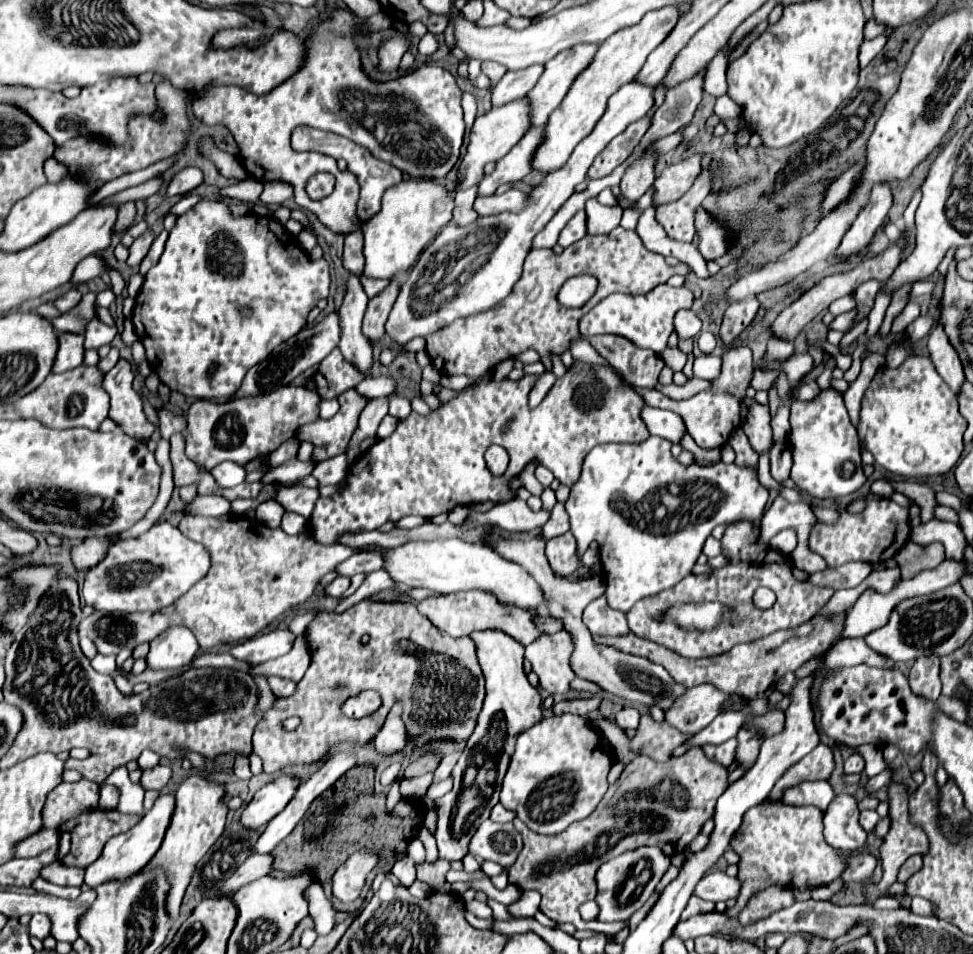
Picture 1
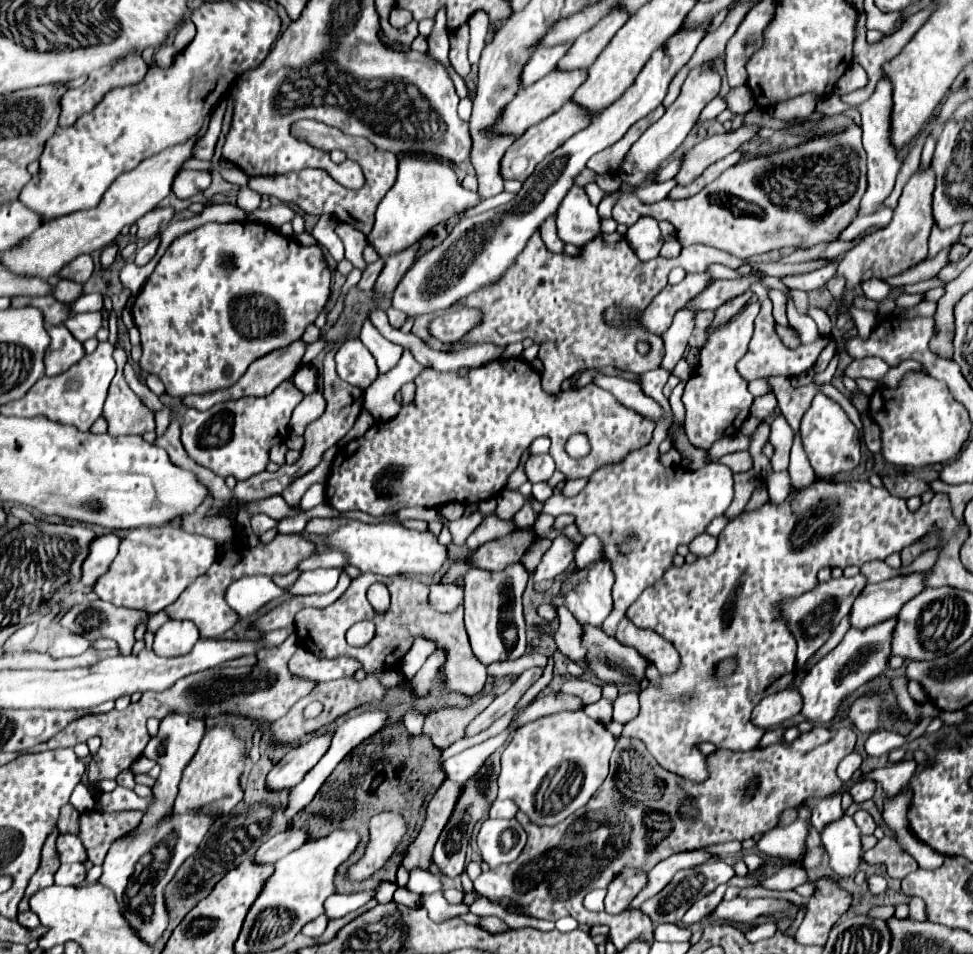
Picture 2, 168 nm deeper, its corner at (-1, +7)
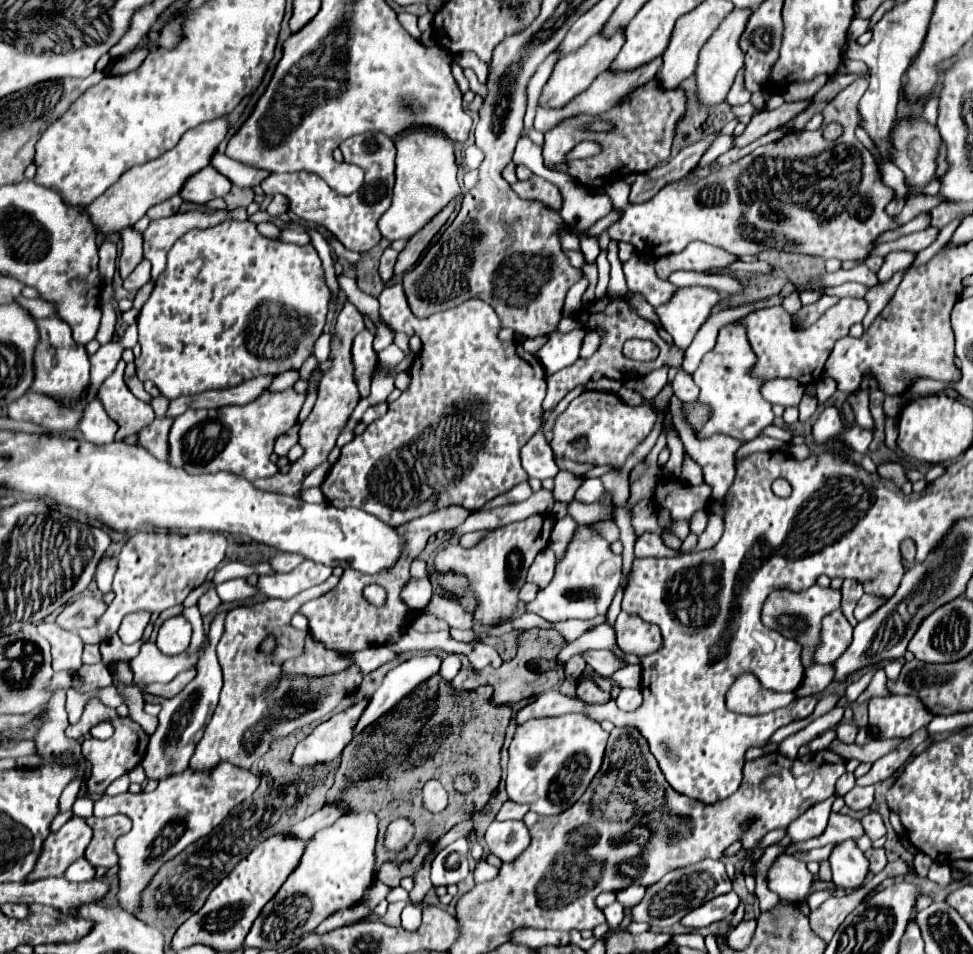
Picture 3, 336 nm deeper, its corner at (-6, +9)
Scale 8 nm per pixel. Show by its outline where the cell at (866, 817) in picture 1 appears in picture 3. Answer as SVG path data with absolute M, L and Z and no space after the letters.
M869 812L861 818L861 824L865 828L865 834L871 838L871 840L877 840L881 836L885 836L885 824L883 824L883 818L879 812Z

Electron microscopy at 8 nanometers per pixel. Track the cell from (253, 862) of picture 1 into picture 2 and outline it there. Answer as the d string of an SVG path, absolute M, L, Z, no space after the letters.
M284 830L266 840L254 854L256 864L274 864L308 840L304 830Z

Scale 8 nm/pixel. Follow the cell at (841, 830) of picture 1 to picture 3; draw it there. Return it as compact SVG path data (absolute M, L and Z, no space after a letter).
M851 840L839 844L831 852L829 864L831 864L831 870L833 870L835 886L845 888L845 890L861 888L863 882L865 882L865 876L869 872L869 860L857 848L857 844L851 842Z

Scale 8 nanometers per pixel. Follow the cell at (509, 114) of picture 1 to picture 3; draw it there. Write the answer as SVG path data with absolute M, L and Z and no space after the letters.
M603 32L601 34L593 34L581 48L577 48L575 52L569 52L565 54L557 64L555 64L555 70L551 74L551 78L547 80L543 92L541 92L541 98L539 98L539 104L543 108L563 108L565 104L569 104L577 94L581 94L583 90L587 90L587 86L591 86L591 82L611 66L611 62L617 58L619 50L623 48L625 44L625 34L623 32L617 32L613 36L605 36Z

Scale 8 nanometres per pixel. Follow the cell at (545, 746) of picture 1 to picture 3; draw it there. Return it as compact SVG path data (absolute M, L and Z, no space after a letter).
M585 714L533 718L521 724L509 746L507 794L513 802L529 804L541 816L561 814L573 806L599 772L607 746L607 732Z

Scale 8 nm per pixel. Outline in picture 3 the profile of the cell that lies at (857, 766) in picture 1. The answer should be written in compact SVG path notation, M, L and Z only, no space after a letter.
M843 774L843 776L839 778L839 782L835 784L835 796L837 796L837 798L843 798L853 786L855 786L853 774Z

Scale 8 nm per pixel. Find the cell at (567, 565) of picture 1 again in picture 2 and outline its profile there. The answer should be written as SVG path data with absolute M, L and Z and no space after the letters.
M560 534L558 538L554 538L552 546L546 550L546 554L542 556L542 560L536 568L534 582L540 582L544 578L554 578L554 576L562 574L566 568L570 568L574 562L576 550L578 550L578 544L574 540L570 540L568 536Z

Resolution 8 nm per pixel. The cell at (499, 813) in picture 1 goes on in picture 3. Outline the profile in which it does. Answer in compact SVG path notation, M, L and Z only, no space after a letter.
M507 800L497 814L497 820L523 820L523 816L527 812L529 812L527 804L515 804L515 802Z

